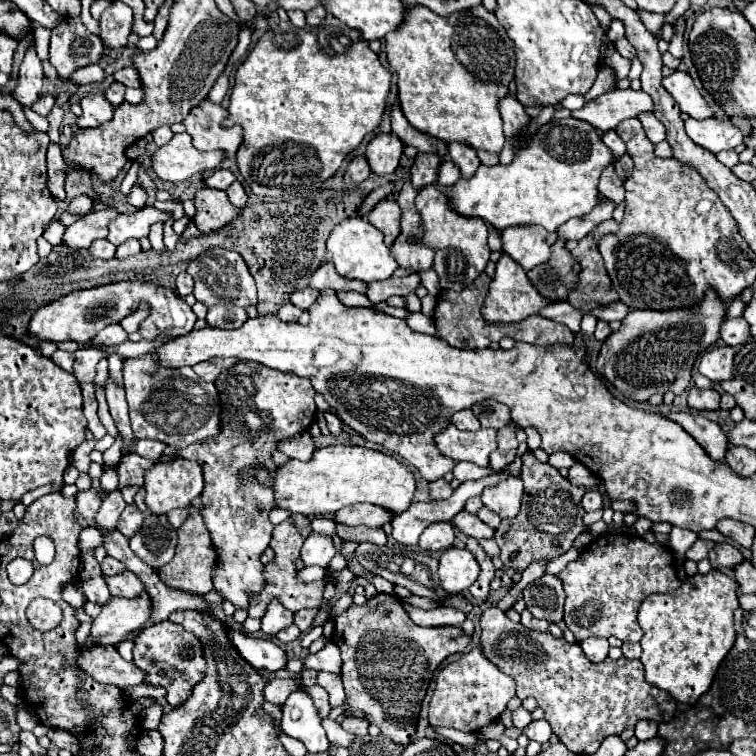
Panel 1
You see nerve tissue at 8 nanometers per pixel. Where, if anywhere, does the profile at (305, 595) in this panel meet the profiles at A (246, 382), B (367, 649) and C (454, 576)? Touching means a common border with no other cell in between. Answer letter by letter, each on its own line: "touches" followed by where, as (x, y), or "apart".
A: touches (261, 591)
B: apart
C: apart

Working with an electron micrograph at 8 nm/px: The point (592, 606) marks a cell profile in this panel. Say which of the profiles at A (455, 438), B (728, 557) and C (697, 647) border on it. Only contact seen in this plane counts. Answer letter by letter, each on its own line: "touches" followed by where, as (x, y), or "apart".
A: apart
B: apart
C: touches (643, 601)

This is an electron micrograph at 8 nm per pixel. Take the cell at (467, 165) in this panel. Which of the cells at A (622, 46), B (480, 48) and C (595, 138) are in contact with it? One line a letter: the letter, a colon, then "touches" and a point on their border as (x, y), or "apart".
A: apart
B: touches (465, 144)
C: touches (473, 175)

